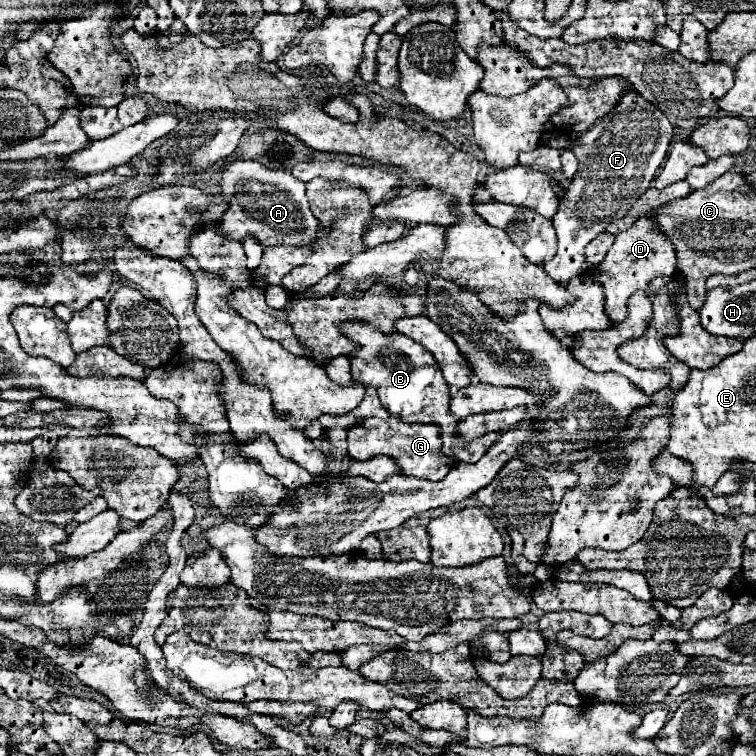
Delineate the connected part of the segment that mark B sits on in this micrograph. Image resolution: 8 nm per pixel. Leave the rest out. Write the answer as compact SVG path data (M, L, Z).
M345 320L339 326L339 330L345 338L357 344L357 350L347 354L351 360L353 380L375 386L381 404L389 410L391 416L397 416L403 422L441 426L443 454L449 456L453 462L477 462L489 450L489 446L493 446L499 440L497 432L489 432L487 436L475 438L471 442L461 442L459 438L455 438L457 418L449 414L449 386L445 384L443 374L437 368L437 362L433 362L433 356L413 338L399 332L385 334L363 320Z

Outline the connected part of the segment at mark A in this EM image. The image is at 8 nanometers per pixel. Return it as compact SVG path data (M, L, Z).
M257 160L229 162L219 180L219 192L227 204L219 232L225 238L243 242L247 236L255 238L263 248L267 246L309 246L317 238L319 220L311 214L305 196L305 184L293 178L291 172L269 170Z

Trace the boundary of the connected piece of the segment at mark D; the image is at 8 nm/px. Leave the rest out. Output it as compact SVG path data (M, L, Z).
M639 218L629 230L615 236L615 244L611 246L605 260L595 268L597 280L605 290L605 308L609 318L617 324L627 318L629 298L637 290L647 290L649 282L657 276L671 276L677 272L677 258L673 244L653 226L651 218Z

